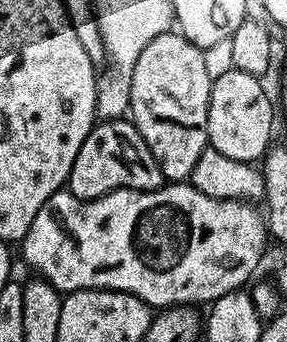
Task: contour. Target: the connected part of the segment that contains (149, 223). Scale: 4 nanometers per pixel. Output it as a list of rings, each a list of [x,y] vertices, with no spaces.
[[[186,181],[164,184],[158,190],[114,190],[105,196],[90,200],[73,196],[70,190],[64,188],[58,190],[53,196],[49,196],[45,204],[41,204],[37,216],[33,216],[33,224],[29,224],[29,232],[23,237],[21,249],[23,249],[24,260],[35,269],[34,273],[42,276],[49,285],[60,292],[120,290],[137,296],[151,308],[195,308],[200,305],[198,302],[210,304],[217,301],[219,297],[225,296],[226,293],[242,291],[256,277],[255,269],[263,258],[263,249],[266,248],[267,242],[269,243],[269,227],[264,215],[260,211],[258,214],[251,206],[254,205],[247,200],[237,198],[217,200],[213,196],[205,196],[205,192],[197,192],[197,188]]]

